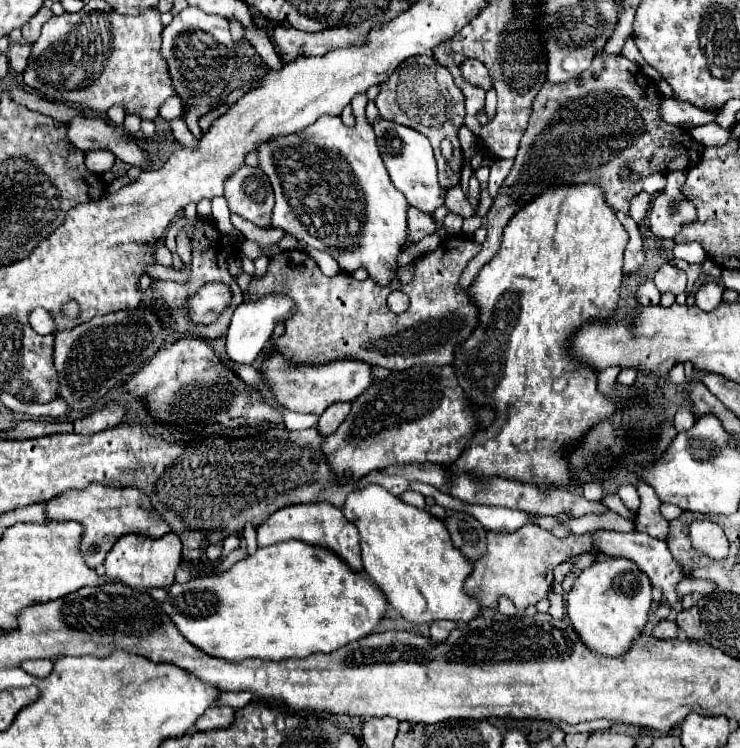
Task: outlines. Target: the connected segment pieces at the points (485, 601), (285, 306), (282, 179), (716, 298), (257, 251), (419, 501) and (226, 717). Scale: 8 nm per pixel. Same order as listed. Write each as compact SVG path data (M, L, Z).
M526 524L512 534L488 532L486 542L488 550L480 560L474 562L474 572L466 580L466 592L478 598L484 608L494 608L498 596L508 596L514 602L518 614L522 614L528 606L534 606L542 598L546 598L552 586L552 570L558 564L576 558L584 552L598 554L598 550L590 542L590 534L586 536L572 534L564 540L558 540L552 536L552 532L546 532L532 524Z
M270 294L258 300L252 298L244 298L244 302L234 310L230 328L226 332L226 356L230 362L240 362L240 364L252 364L256 360L256 356L262 352L264 344L270 340L276 324L286 322L286 318L290 318L290 314L294 314L296 306L294 302L290 302L288 296L282 294Z
M322 116L302 132L274 138L258 146L258 154L260 166L270 178L276 196L272 216L274 228L282 228L308 246L328 252L332 258L336 258L344 272L366 268L368 276L378 286L388 286L394 280L398 256L408 242L406 212L410 204L406 202L404 194L394 188L388 170L382 164L374 130L364 118L360 118L354 128L348 128L338 116Z
M718 280L708 282L694 294L696 306L704 312L712 312L722 302L722 294L724 294L724 286L718 284Z
M244 240L242 242L242 246L240 246L240 252L244 254L244 256L248 256L248 258L252 258L252 260L256 260L256 258L260 258L262 256L262 246L258 246L256 242L252 242L252 240Z
M406 490L406 492L400 494L398 498L400 498L402 502L406 502L406 504L416 506L416 508L424 508L424 506L426 506L426 498L424 498L422 494L418 494L418 492L412 492L412 490Z
M216 704L200 716L200 720L196 722L196 730L204 732L204 730L214 730L214 728L228 728L232 722L234 722L234 708Z

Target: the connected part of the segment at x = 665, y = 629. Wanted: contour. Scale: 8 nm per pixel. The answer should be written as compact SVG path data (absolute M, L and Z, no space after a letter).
M662 620L662 622L652 630L652 636L656 636L656 638L676 638L676 636L680 636L680 632L678 632L676 622L672 622L672 620Z

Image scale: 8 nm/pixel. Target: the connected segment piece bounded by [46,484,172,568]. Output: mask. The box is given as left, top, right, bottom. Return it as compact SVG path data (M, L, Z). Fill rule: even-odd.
M90 484L82 490L68 490L60 494L58 498L52 498L50 502L46 502L46 512L48 516L58 516L56 518L58 522L76 520L84 526L86 532L82 536L80 550L86 558L86 564L92 568L98 568L104 562L114 542L124 534L130 534L130 532L140 534L150 528L152 528L152 536L164 536L172 532L170 526L166 526L166 522L158 518L146 494L142 494L138 488L108 488L102 484Z

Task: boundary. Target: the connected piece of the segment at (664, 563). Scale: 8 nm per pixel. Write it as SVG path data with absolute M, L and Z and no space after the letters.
M594 532L594 546L598 546L598 550L602 550L604 556L616 556L616 558L628 558L632 560L648 578L650 578L650 584L660 588L664 598L674 604L678 600L678 594L676 594L676 586L678 582L684 578L682 574L682 566L678 566L678 562L674 560L674 556L670 554L668 546L664 540L656 540L644 532Z

